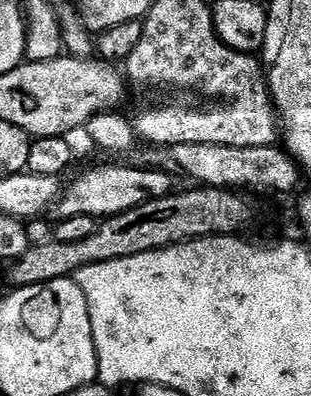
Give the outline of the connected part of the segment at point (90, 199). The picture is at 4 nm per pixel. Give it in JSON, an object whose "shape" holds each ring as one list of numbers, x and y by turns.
{"shape":[[94,166,83,178,65,187,64,193,52,207,55,219,61,220,72,216,88,216,95,220,105,220,128,208,136,208,148,200,160,200,175,193,176,186,165,170,152,170,141,166]]}

